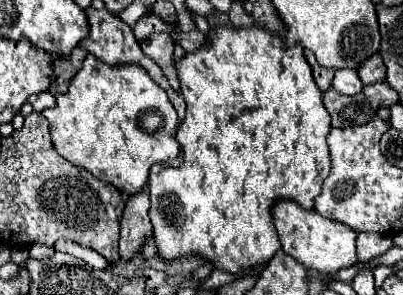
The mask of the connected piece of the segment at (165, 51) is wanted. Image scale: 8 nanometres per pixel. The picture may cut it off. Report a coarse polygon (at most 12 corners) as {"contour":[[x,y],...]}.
{"contour":[[168,32],[140,40],[140,50],[162,68],[170,86],[180,92],[174,40]]}

